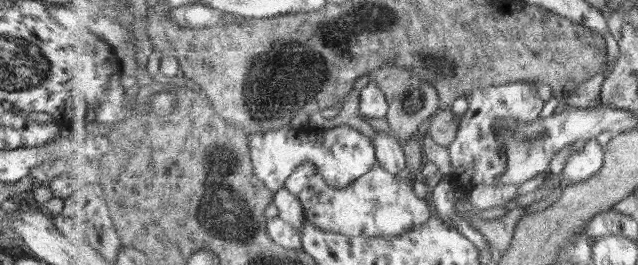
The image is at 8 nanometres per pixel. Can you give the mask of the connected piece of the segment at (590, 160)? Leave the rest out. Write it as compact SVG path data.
M600 140L584 141L568 160L562 180L565 184L589 180L605 166L605 157L606 151Z

